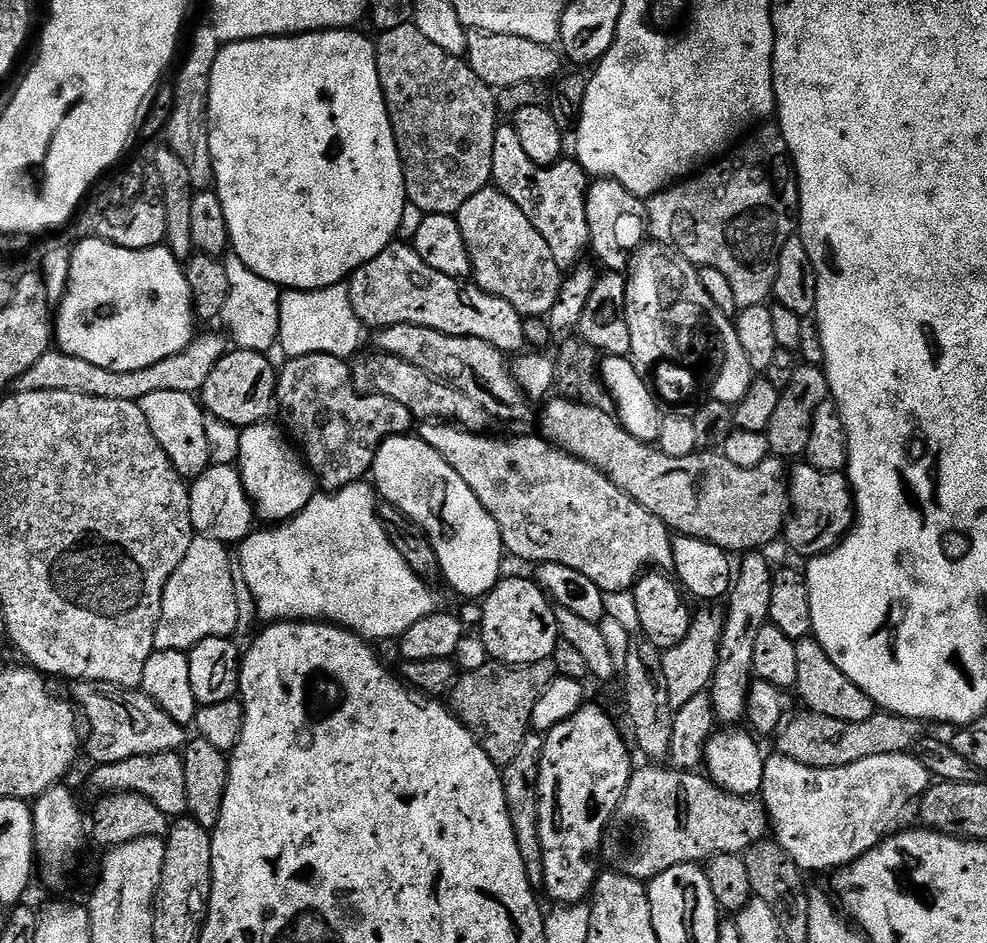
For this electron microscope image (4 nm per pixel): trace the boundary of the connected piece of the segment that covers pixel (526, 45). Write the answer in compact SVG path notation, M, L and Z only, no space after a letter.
M480 29L467 31L466 59L482 82L489 88L514 88L526 82L542 82L555 79L562 71L563 59L551 45L531 42L517 35L502 35L484 32Z

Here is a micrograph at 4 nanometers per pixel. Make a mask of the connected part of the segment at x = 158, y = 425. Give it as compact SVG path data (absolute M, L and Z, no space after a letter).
M163 392L149 394L138 403L142 414L146 414L146 422L150 422L154 438L158 438L158 446L166 450L166 458L170 458L174 470L178 470L178 474L185 478L199 478L214 460L212 440L208 437L209 421L201 401L193 394Z

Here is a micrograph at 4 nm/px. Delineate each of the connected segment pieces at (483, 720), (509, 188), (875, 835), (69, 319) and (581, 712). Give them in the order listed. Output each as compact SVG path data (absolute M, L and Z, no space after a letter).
M551 659L527 666L487 663L478 665L465 676L463 673L457 679L450 693L450 707L458 719L472 731L478 743L484 745L488 756L497 755L492 744L503 742L504 736L500 732L509 732L508 744L502 745L500 752L504 758L510 758L518 754L518 749L529 734L526 722L531 722L530 710L534 710L540 696L558 676L556 663Z
M501 123L494 134L494 166L492 167L492 184L500 189L526 218L546 238L546 246L550 246L550 254L554 254L554 262L558 262L561 270L571 270L585 259L590 245L590 226L586 222L586 194L590 177L580 164L573 163L572 176L564 169L563 163L543 168L526 155L522 150L522 142L518 142L518 134L511 123Z
M773 754L765 759L760 792L764 808L768 811L771 835L793 863L808 874L831 873L848 867L862 854L877 848L893 831L892 823L907 810L908 803L919 801L933 780L932 773L916 754L878 754L874 758L862 758L862 762L837 768L815 768L794 762L794 758Z
M99 238L91 239L71 249L68 293L58 301L54 312L54 340L59 351L74 358L86 358L86 362L94 362L102 370L133 372L154 366L154 362L162 362L162 358L170 358L192 343L198 321L192 311L185 265L176 255L166 246L126 250Z
M585 702L572 717L566 717L563 722L554 726L544 736L544 749L542 750L542 766L540 767L540 777L538 778L538 790L540 791L540 837L542 838L542 862L544 863L543 891L548 891L548 896L557 905L582 904L592 895L592 888L596 885L596 877L602 871L602 842L604 841L604 831L608 829L608 823L612 821L613 814L618 810L618 806L624 797L626 786L630 782L634 771L632 756L628 753L628 744L624 741L622 733L616 729L616 724L599 708L596 704Z

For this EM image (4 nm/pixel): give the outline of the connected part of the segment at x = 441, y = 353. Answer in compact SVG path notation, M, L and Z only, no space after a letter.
M413 324L381 328L375 336L375 347L379 351L405 359L434 379L462 390L462 394L470 394L470 398L477 400L481 406L486 406L488 413L497 421L531 418L533 405L520 388L520 383L512 377L505 353L499 352L490 342L482 342L482 338L477 336L442 334L438 330Z

